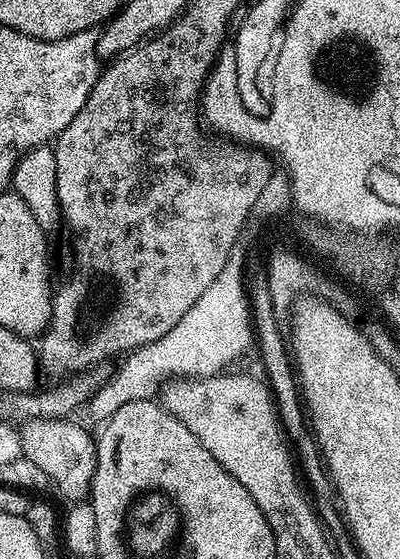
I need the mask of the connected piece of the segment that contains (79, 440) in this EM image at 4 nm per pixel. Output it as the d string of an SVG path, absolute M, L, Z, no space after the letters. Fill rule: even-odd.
M30 418L19 427L20 453L25 458L34 460L42 472L46 472L49 483L64 498L69 498L69 503L83 503L89 497L92 489L92 477L96 467L96 444L93 435L88 435L76 420L67 418Z

